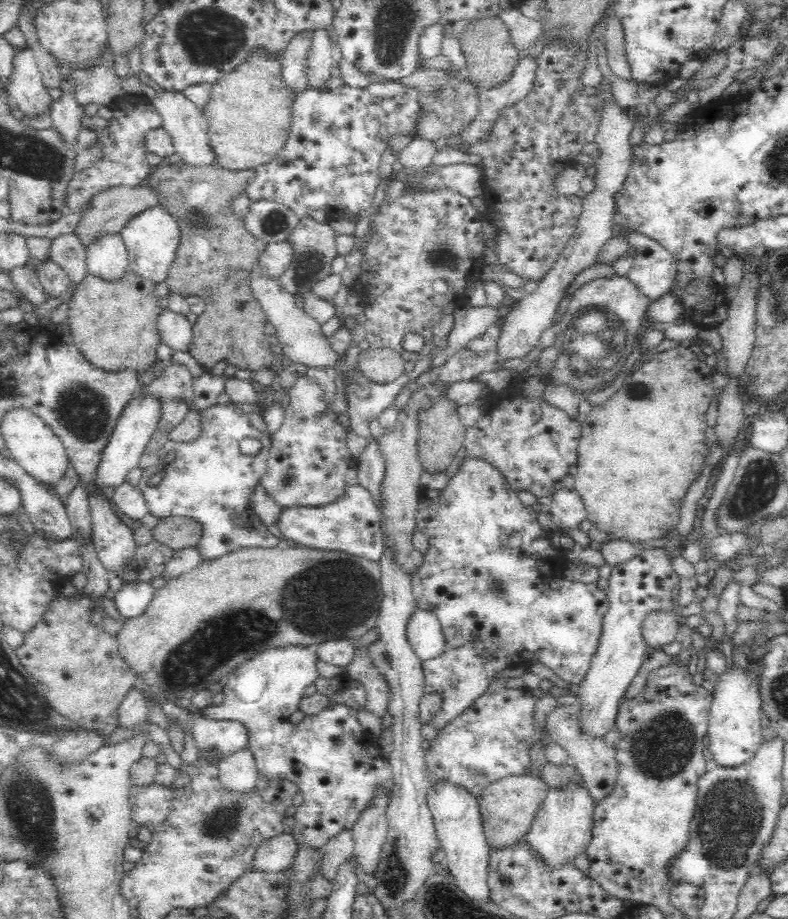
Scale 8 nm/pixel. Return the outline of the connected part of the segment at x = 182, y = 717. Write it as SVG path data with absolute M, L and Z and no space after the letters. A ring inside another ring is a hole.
M165 699L160 706L167 717L179 720L185 733L193 735L198 755L203 749L213 748L217 756L224 757L248 746L247 726L238 720L208 719Z

